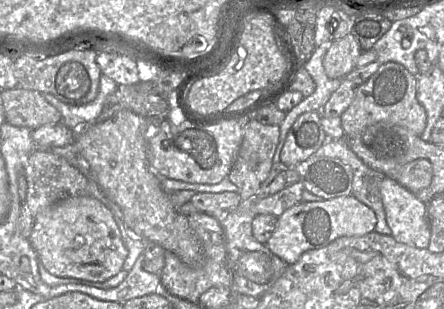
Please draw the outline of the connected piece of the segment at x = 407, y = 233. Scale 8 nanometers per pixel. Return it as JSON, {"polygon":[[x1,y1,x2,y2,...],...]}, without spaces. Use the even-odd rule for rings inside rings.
{"polygon":[[389,177,381,181,368,180,368,191,372,195,380,195,391,236,397,242,415,248,428,247,427,204]]}

